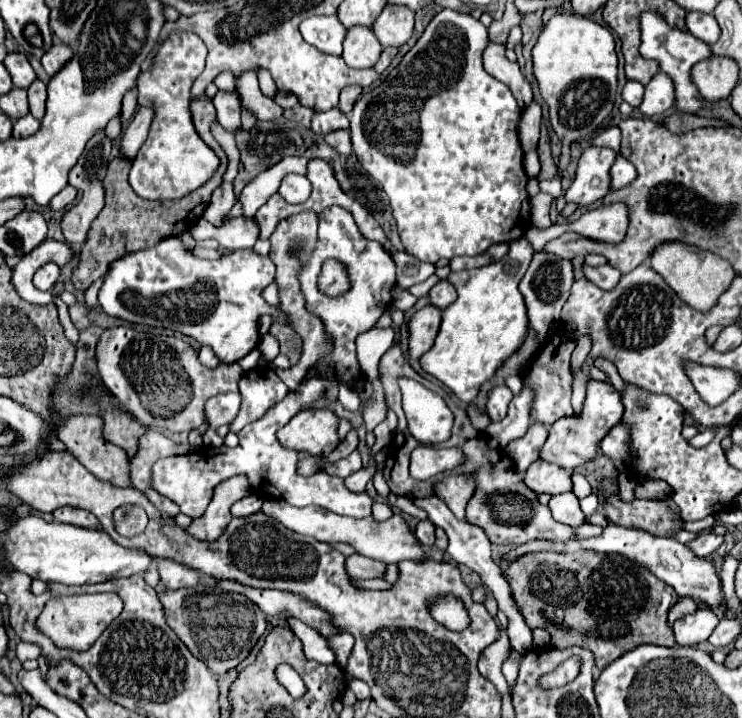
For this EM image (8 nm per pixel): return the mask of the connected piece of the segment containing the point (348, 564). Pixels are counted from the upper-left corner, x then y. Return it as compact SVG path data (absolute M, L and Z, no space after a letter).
M355 553L345 559L345 571L353 579L373 579L373 577L383 577L385 563L373 561L373 559L367 559L367 557L361 557Z

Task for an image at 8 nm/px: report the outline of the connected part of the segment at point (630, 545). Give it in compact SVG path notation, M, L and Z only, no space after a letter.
M607 525L603 529L603 535L597 539L581 541L583 549L593 549L601 553L619 553L625 555L641 565L645 565L653 575L657 575L663 583L671 585L679 597L691 597L693 601L701 601L705 607L719 607L723 601L721 593L721 581L715 571L715 565L707 559L695 557L691 549L675 539L655 537L651 533L645 533L641 529L627 529L621 525Z

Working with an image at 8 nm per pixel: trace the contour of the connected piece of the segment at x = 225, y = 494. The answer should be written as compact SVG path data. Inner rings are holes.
M241 475L229 477L229 481L223 481L221 485L215 487L213 499L211 499L205 515L201 519L195 519L187 531L193 537L203 539L203 541L217 539L223 533L223 529L227 527L227 523L233 519L231 505L247 495L251 495L249 481L245 481L245 477L241 477Z

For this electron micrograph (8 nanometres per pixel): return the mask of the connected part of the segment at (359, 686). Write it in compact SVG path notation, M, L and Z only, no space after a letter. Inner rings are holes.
M354 678L348 687L355 694L358 701L363 701L363 699L367 699L371 696L369 686L360 679Z

